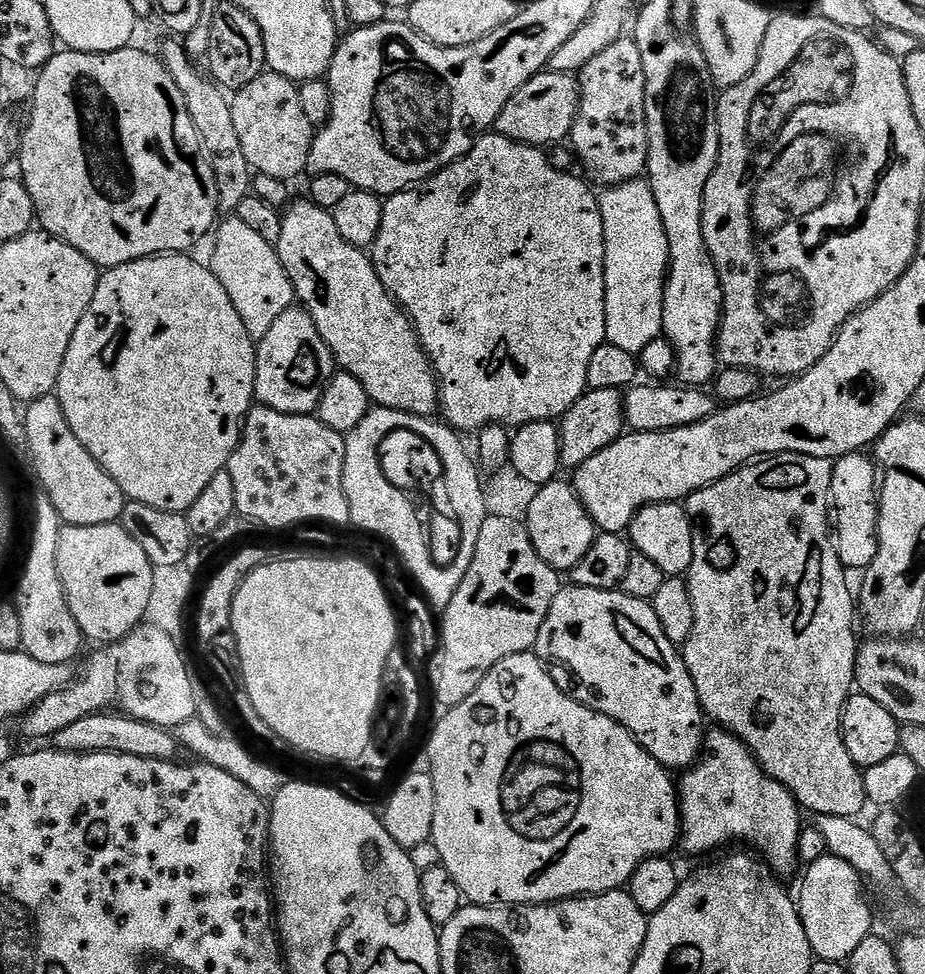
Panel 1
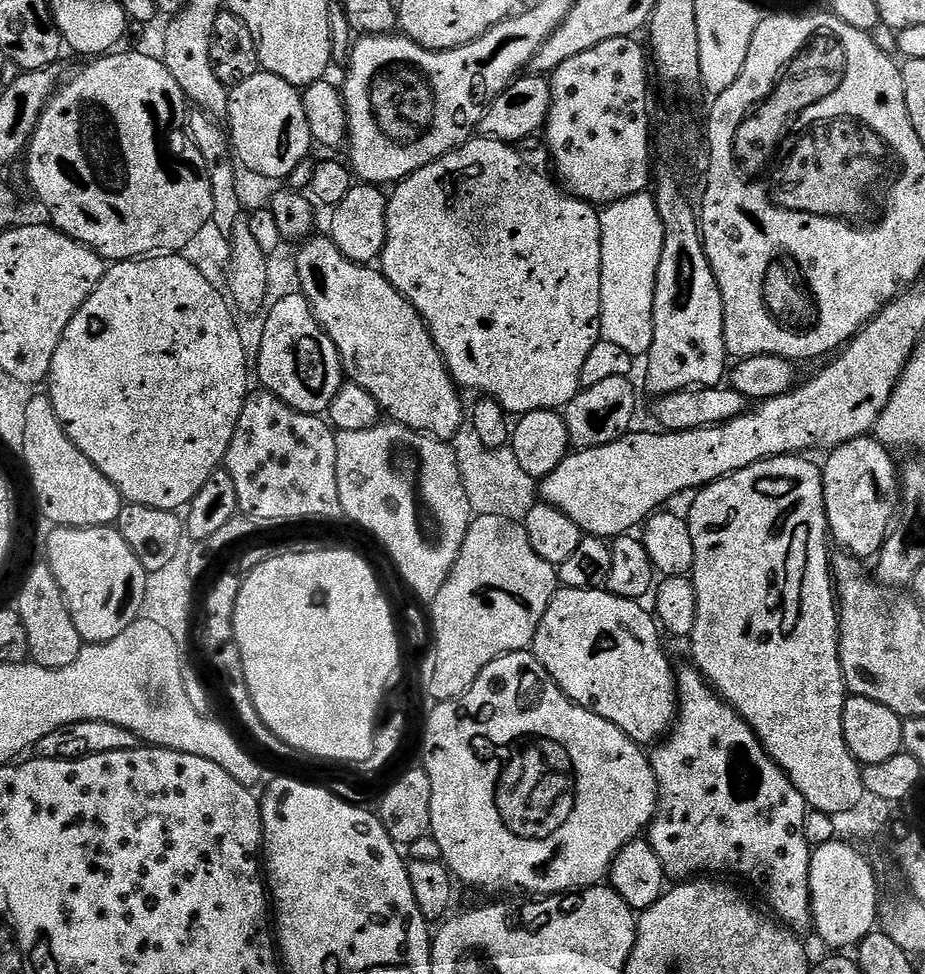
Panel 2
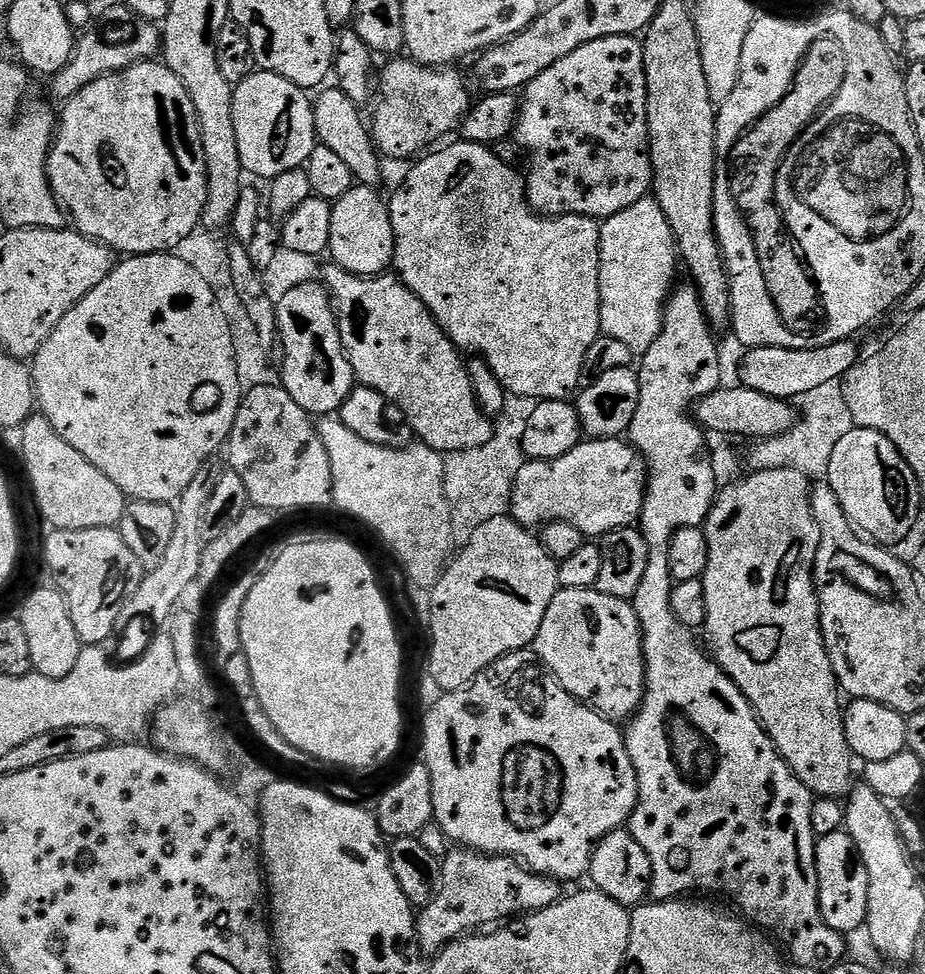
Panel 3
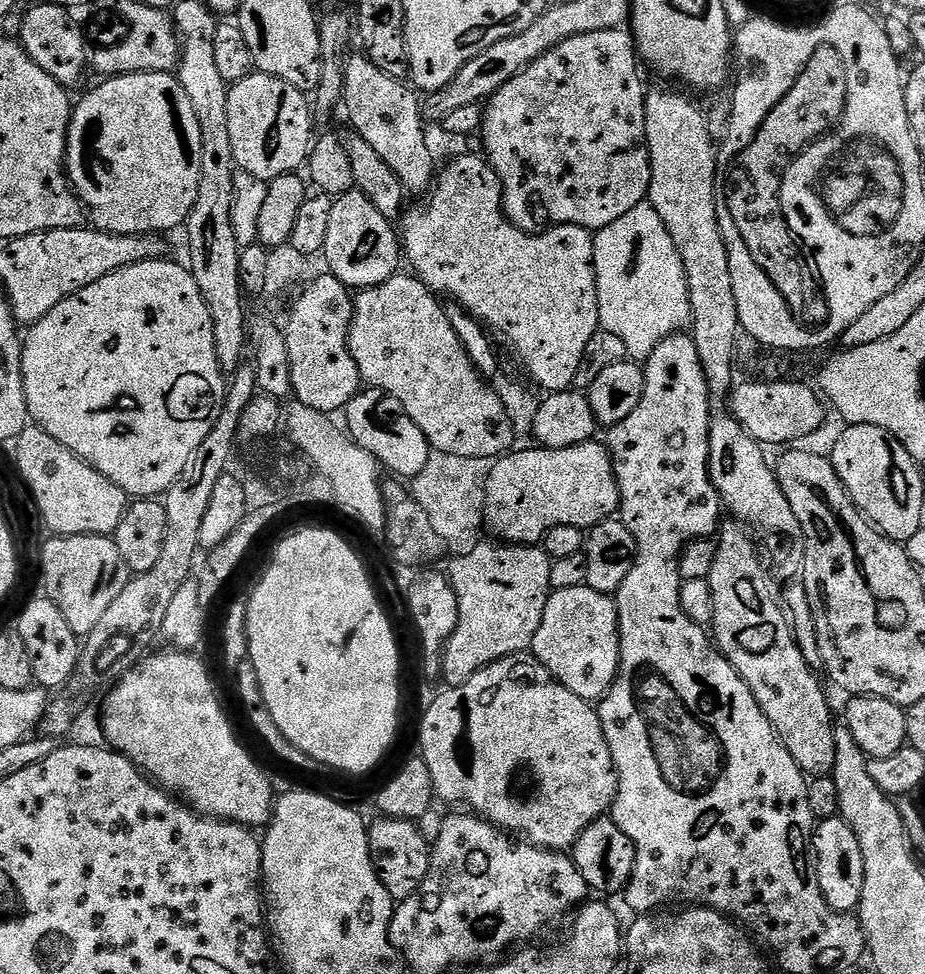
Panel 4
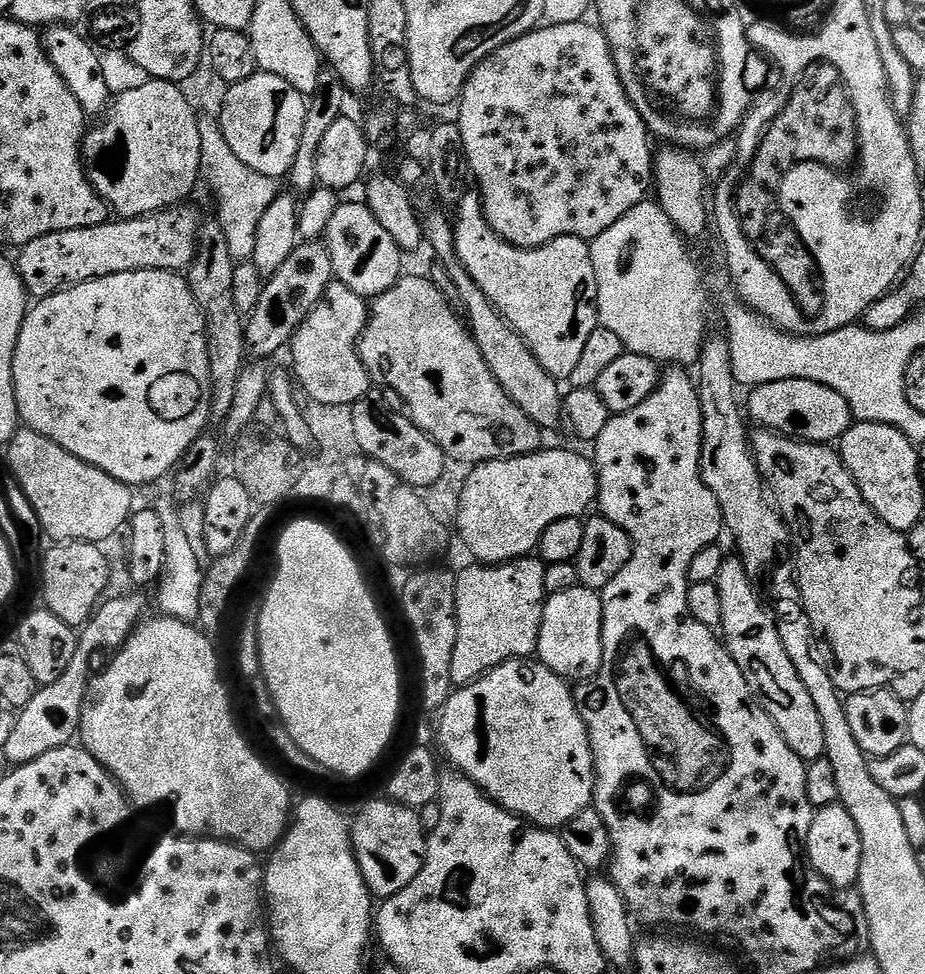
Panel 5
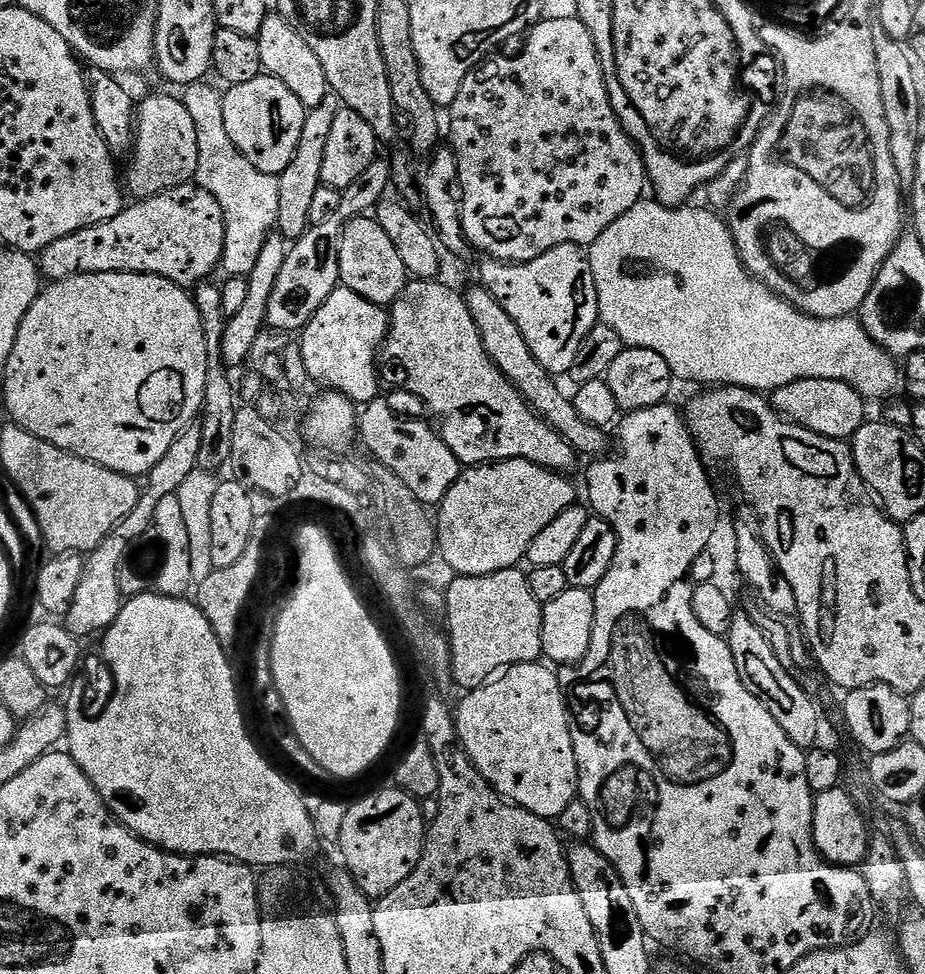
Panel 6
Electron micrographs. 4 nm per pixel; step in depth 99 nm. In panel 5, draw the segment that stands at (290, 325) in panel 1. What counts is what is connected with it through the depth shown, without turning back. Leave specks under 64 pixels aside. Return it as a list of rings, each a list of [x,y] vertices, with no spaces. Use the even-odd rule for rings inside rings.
[[[331,282],[326,286],[318,303],[310,310],[309,316],[298,326],[290,343],[290,351],[292,350],[290,368],[294,373],[295,383],[305,388],[312,402],[320,403],[325,408],[348,408],[368,395],[370,373],[362,362],[358,345],[360,337],[364,334],[364,327],[368,325],[369,315],[370,304],[365,297],[354,294],[350,286]]]

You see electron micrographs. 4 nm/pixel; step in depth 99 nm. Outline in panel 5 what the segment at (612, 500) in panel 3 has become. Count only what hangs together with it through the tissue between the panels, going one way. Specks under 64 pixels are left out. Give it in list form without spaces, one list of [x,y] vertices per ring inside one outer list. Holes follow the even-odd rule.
[[[548,448],[525,456],[511,456],[505,460],[491,460],[475,465],[468,473],[468,480],[461,494],[460,512],[454,521],[459,539],[464,539],[473,561],[484,566],[511,564],[514,560],[531,557],[539,549],[546,526],[558,522],[558,518],[583,517],[588,507],[597,503],[600,491],[596,477],[596,465],[580,452],[568,448]]]

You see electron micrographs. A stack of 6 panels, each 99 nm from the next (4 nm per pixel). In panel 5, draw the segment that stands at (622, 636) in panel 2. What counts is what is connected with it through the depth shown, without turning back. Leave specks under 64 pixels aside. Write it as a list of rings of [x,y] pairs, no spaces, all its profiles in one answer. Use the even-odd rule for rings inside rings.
[[[575,587],[553,592],[545,599],[542,626],[538,638],[539,663],[546,665],[565,682],[593,680],[602,666],[602,618],[604,603],[595,588]]]

